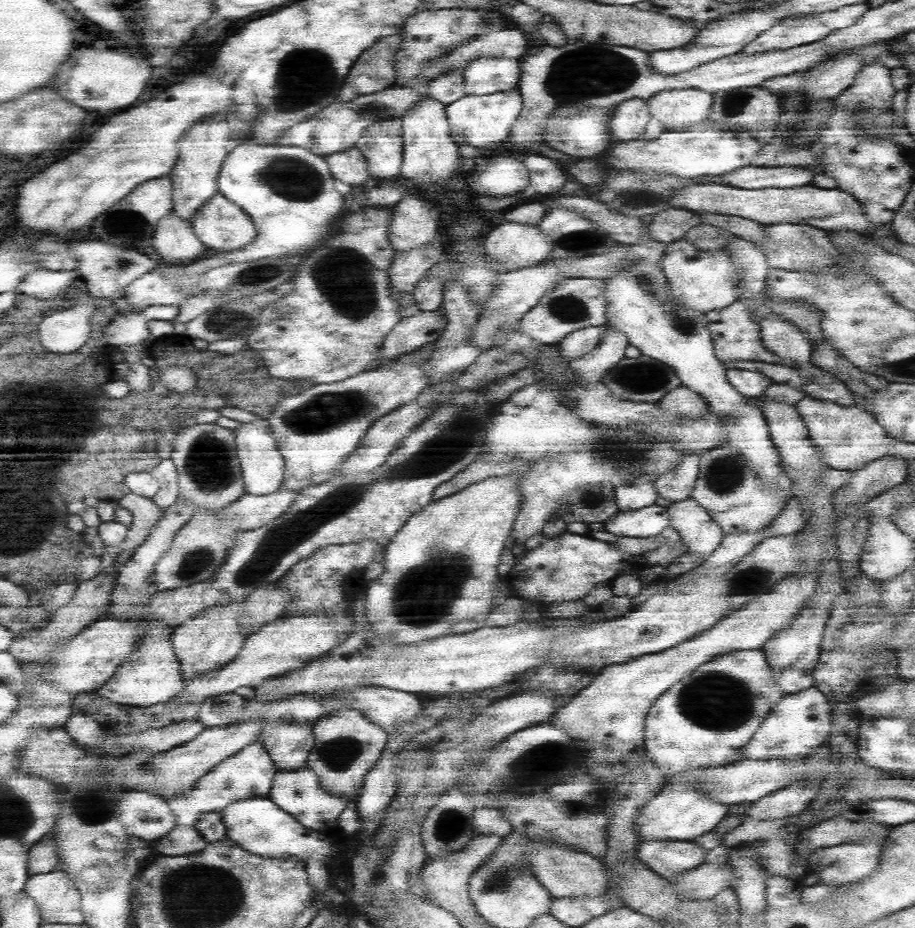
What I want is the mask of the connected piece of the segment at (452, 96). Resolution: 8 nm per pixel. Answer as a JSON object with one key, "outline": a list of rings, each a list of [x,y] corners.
{"outline":[[[452,70],[444,76],[436,76],[426,84],[424,92],[438,102],[452,104],[466,96],[466,76],[460,70]]]}

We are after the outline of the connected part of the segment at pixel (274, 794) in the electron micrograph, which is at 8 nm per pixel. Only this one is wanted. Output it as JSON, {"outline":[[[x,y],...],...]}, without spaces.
{"outline":[[[310,768],[276,774],[268,796],[276,806],[280,806],[282,812],[290,812],[290,814],[300,814],[300,810],[306,812],[304,808],[300,808],[304,806],[304,802],[310,806],[312,812],[324,812],[324,808],[320,808],[316,800],[326,802],[326,798],[328,798],[328,812],[334,812],[332,816],[342,814],[348,806],[348,800],[322,790],[318,776]]]}

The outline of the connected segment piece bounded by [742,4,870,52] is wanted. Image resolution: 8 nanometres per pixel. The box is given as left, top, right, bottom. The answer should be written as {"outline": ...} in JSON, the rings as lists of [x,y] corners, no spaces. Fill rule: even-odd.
{"outline":[[[852,4],[852,6],[842,6],[838,10],[826,10],[826,12],[800,12],[800,14],[790,14],[782,20],[778,20],[772,28],[764,30],[762,34],[758,34],[758,38],[754,38],[742,52],[768,52],[768,50],[784,50],[784,48],[798,48],[804,44],[812,44],[818,40],[824,40],[828,34],[844,30],[844,28],[852,28],[852,24],[856,24],[860,20],[860,16],[864,16],[870,10],[868,4]]]}

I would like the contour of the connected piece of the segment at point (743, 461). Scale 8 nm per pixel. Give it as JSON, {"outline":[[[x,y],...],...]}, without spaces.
{"outline":[[[724,444],[722,448],[702,452],[700,458],[700,476],[692,488],[692,498],[708,508],[710,516],[724,528],[726,536],[732,532],[760,530],[780,516],[780,512],[784,512],[790,504],[792,496],[788,496],[786,490],[778,490],[778,486],[762,480],[758,470],[744,454],[736,450],[734,444]]]}

